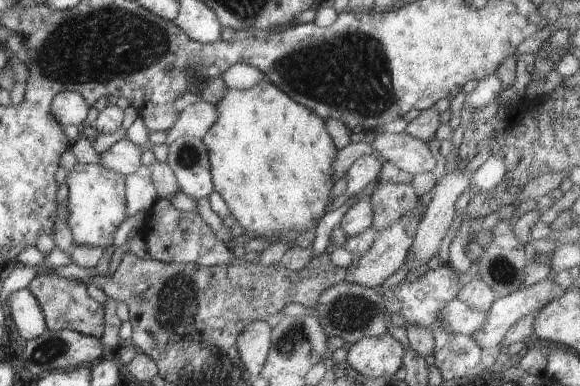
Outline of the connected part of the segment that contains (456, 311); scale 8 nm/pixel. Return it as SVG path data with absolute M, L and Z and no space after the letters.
M457 298L441 311L441 327L445 327L449 333L465 334L477 333L487 321L487 312L467 307L463 301Z

